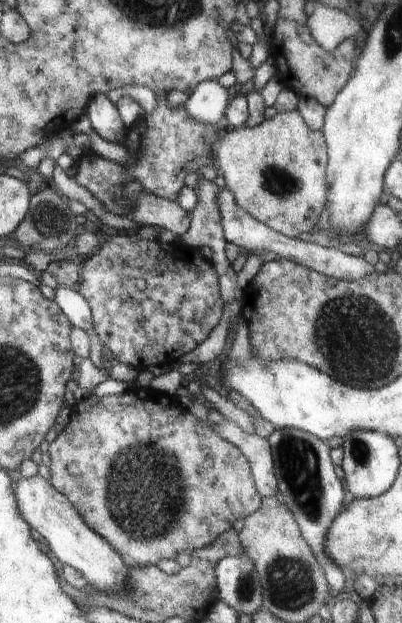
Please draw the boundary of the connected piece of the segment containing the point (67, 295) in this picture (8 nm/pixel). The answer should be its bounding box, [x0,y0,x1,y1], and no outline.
[54,287,92,333]

